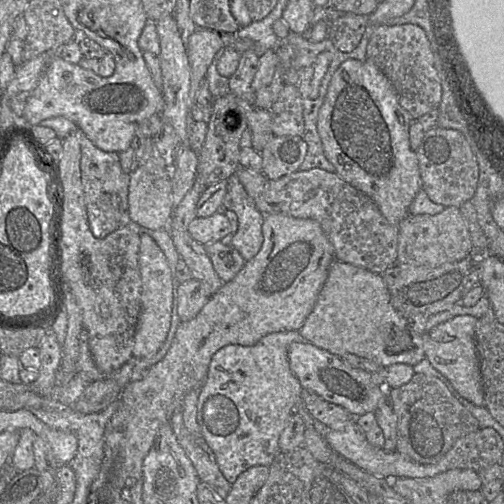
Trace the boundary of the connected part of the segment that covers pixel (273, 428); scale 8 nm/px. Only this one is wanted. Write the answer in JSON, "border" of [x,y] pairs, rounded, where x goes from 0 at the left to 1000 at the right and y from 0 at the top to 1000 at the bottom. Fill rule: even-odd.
{"border":[[[587,655],[544,659],[500,687],[448,685],[421,706],[409,752],[395,772],[391,837],[399,849],[399,863],[423,895],[440,940],[456,960],[496,927],[534,927],[552,899],[554,867],[571,829],[597,798],[601,772],[575,732],[571,690],[583,679],[603,677],[607,673]]]}

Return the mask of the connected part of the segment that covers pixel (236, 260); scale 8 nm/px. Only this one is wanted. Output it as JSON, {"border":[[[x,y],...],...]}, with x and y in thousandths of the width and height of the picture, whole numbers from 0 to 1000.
{"border":[[[450,476],[403,488],[419,514],[425,536],[444,562],[462,556],[488,522],[480,506]]]}

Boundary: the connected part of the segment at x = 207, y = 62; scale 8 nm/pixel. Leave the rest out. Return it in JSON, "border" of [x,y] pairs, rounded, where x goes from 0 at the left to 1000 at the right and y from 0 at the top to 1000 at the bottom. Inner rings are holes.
{"border":[[[397,58],[385,63],[373,79],[371,109],[379,137],[377,155],[377,218],[389,202],[389,187],[411,137],[423,123],[429,105],[444,95],[437,63],[419,58]]]}

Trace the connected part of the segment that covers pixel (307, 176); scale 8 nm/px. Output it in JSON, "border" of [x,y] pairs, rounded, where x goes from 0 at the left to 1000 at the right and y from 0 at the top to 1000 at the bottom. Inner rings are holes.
{"border":[[[621,333],[585,339],[548,357],[532,355],[524,379],[502,395],[526,427],[560,423],[633,440],[673,518],[752,544],[788,522],[790,448],[776,444],[728,387],[667,343]]]}

